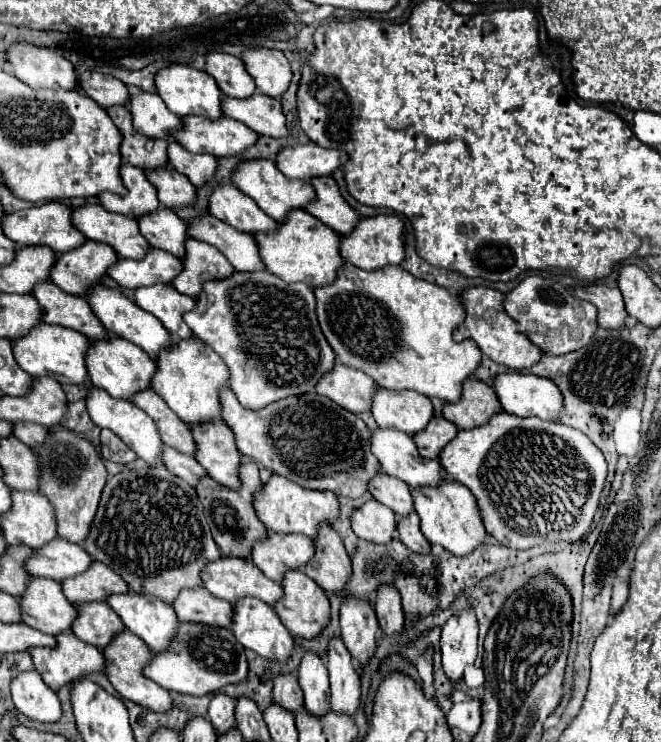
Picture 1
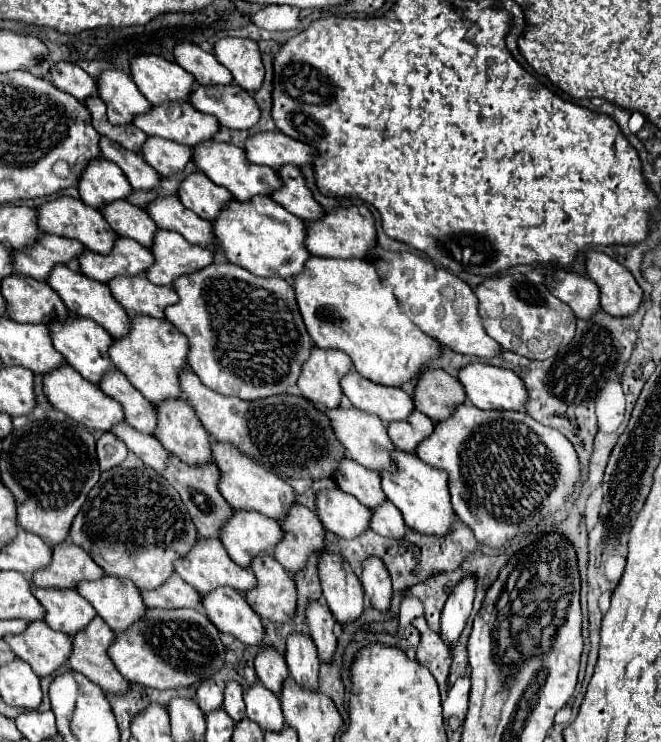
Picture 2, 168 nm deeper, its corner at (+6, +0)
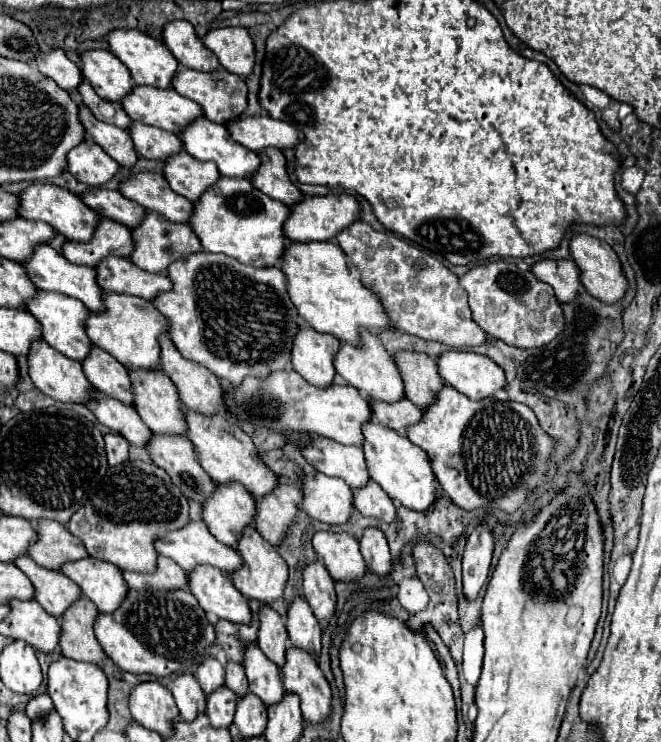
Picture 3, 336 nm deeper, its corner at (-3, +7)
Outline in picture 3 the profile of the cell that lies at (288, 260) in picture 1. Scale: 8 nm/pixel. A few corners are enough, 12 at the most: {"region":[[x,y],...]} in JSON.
{"region":[[222,176],[188,226],[208,252],[280,266],[288,206]]}

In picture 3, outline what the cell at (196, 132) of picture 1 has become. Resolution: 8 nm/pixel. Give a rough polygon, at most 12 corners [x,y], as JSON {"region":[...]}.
{"region":[[134,86],[122,108],[134,122],[178,134],[202,116],[172,88]]}

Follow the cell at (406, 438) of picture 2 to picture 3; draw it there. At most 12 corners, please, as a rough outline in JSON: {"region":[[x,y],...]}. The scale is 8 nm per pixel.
{"region":[[404,398],[398,402],[370,400],[380,424],[404,434],[422,410]]}

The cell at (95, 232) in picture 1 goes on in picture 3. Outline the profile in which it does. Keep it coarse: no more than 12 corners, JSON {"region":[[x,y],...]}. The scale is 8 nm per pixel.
{"region":[[54,184],[18,194],[18,214],[86,242],[100,216]]}

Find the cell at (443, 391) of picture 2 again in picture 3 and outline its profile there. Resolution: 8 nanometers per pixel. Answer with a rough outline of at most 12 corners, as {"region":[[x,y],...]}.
{"region":[[396,352],[404,398],[418,408],[444,386],[436,360],[420,352]]}

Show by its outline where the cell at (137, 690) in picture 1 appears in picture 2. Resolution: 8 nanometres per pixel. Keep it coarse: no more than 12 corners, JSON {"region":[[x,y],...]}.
{"region":[[101,617],[73,641],[71,669],[105,693],[131,683],[109,657],[115,633]]}

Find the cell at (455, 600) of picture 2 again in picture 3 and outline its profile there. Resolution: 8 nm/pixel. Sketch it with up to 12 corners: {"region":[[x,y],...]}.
{"region":[[478,524],[462,554],[464,594],[476,598],[488,580],[494,534]]}

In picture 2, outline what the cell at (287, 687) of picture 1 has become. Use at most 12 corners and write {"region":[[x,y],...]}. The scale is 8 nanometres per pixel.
{"region":[[265,649],[255,659],[257,677],[281,693],[289,677],[285,659]]}

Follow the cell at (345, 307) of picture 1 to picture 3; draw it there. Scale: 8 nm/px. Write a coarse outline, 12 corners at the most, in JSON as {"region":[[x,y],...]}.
{"region":[[334,242],[280,260],[302,320],[342,342],[388,330],[380,300]]}

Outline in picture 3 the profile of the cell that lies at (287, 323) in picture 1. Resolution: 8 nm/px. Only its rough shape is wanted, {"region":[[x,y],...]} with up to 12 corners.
{"region":[[172,262],[152,304],[230,384],[290,368],[280,268]]}

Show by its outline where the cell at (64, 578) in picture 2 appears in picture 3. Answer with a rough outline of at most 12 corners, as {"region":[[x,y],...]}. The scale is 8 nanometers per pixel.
{"region":[[40,518],[28,556],[44,568],[88,556],[80,538]]}

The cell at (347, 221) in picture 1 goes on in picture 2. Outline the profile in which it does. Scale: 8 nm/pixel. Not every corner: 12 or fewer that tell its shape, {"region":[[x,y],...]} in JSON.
{"region":[[295,165],[279,169],[283,189],[271,197],[305,223],[325,217]]}

